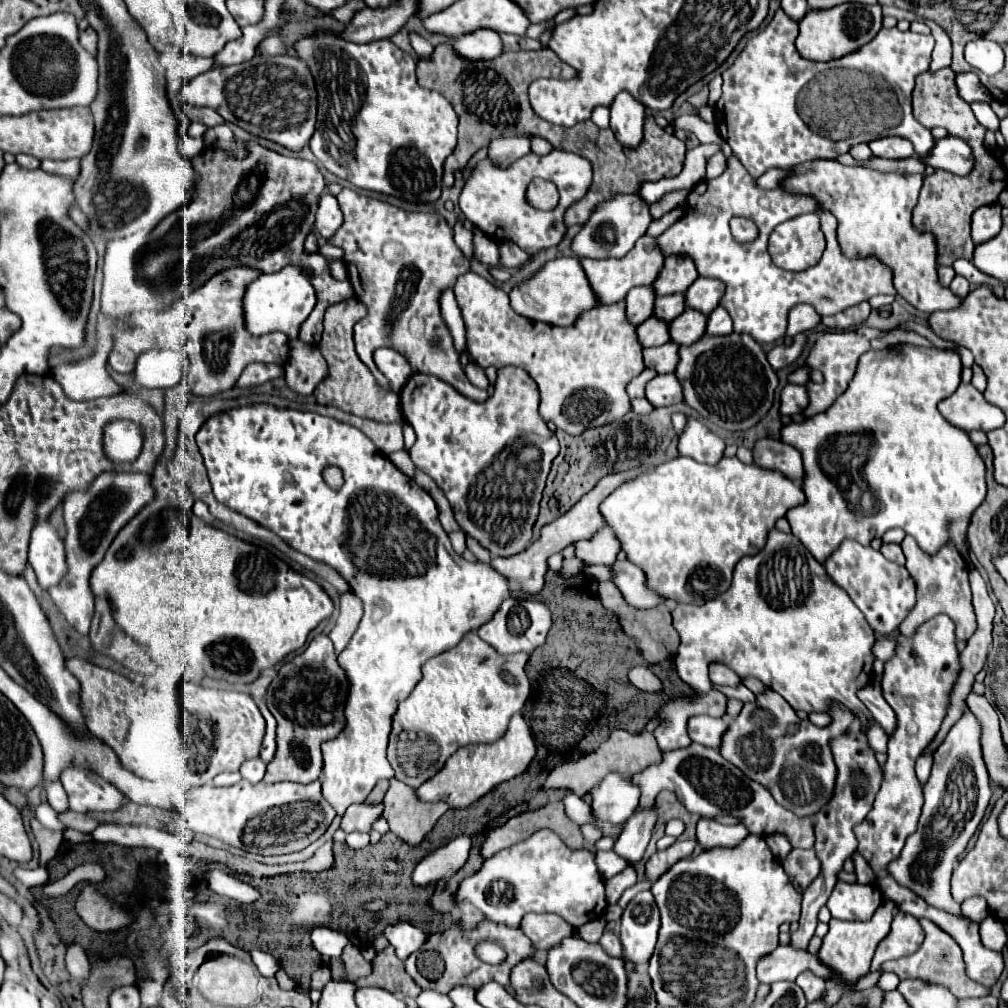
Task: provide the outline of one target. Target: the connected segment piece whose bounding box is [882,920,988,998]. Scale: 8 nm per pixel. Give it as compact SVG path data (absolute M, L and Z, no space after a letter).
M920 920L924 932L926 932L926 938L922 942L922 946L906 956L906 958L898 958L898 960L890 960L890 962L884 962L882 970L884 972L894 972L900 976L900 980L906 980L906 978L920 978L920 980L926 980L926 982L936 982L936 984L942 984L946 986L954 996L958 998L980 998L980 996L986 996L988 994L988 988L984 988L982 984L970 980L966 976L966 968L964 968L964 960L962 960L962 950L960 946L954 942L954 938L950 934L946 934L944 930L940 930L934 922L928 922L928 920Z

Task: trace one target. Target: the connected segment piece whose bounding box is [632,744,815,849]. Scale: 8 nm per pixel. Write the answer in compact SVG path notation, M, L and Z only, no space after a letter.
M690 744L688 748L666 752L660 764L652 764L646 770L634 774L632 784L640 788L638 812L650 808L658 792L666 788L674 792L676 798L698 816L716 818L724 816L726 812L740 816L752 834L785 834L793 848L809 849L815 842L814 822L811 818L800 818L792 810L782 808L778 802L774 802L772 794L762 784L750 780L746 774L742 774L742 770L736 770L736 766L726 762L718 750L706 748L702 744Z

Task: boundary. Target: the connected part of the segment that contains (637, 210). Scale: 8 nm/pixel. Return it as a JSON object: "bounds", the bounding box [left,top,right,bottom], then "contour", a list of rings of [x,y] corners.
{"bounds":[572,194,650,258],"contour":[[[618,194],[614,196],[614,200],[598,206],[598,210],[574,238],[572,250],[580,258],[622,258],[634,248],[636,240],[646,234],[650,222],[650,206],[640,196]]]}

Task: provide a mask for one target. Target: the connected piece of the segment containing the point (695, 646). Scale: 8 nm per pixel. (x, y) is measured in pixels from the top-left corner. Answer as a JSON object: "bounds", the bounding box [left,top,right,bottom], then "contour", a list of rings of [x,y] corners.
{"bounds":[674,530,876,722],"contour":[[[772,530],[762,552],[738,562],[734,582],[724,594],[702,606],[674,606],[674,628],[680,634],[680,646],[676,652],[676,668],[680,678],[688,682],[696,694],[706,694],[710,690],[708,666],[712,662],[720,662],[732,668],[740,678],[752,676],[762,680],[768,688],[782,694],[794,710],[804,710],[808,714],[828,712],[832,706],[830,700],[836,700],[852,714],[864,712],[872,722],[872,714],[858,700],[856,692],[872,678],[872,664],[876,660],[872,648],[876,644],[876,632],[870,628],[850,596],[832,580],[824,578],[826,576],[820,564],[816,564],[814,556],[794,534]]]}

